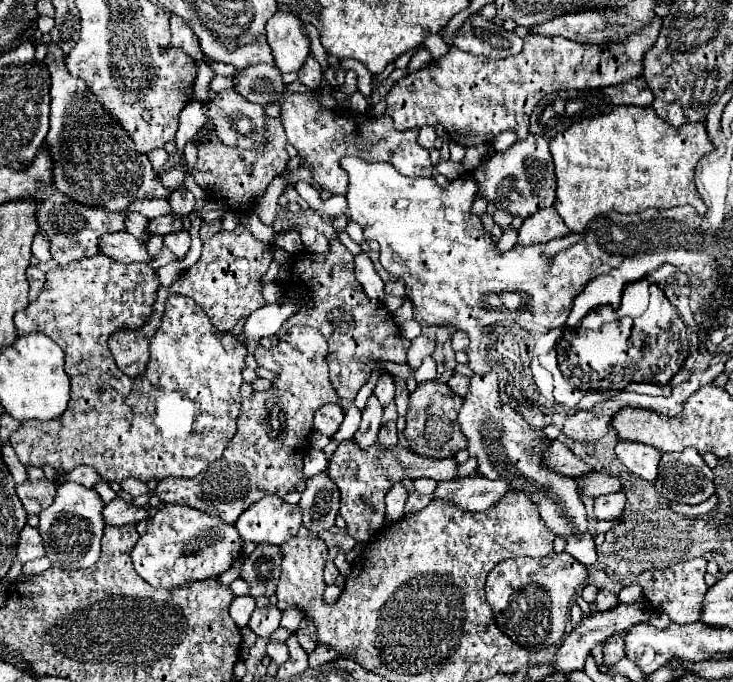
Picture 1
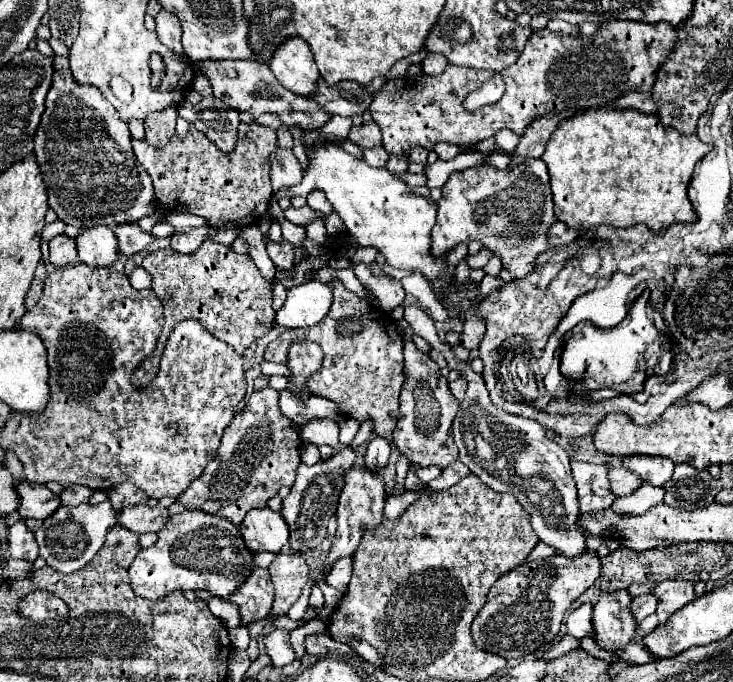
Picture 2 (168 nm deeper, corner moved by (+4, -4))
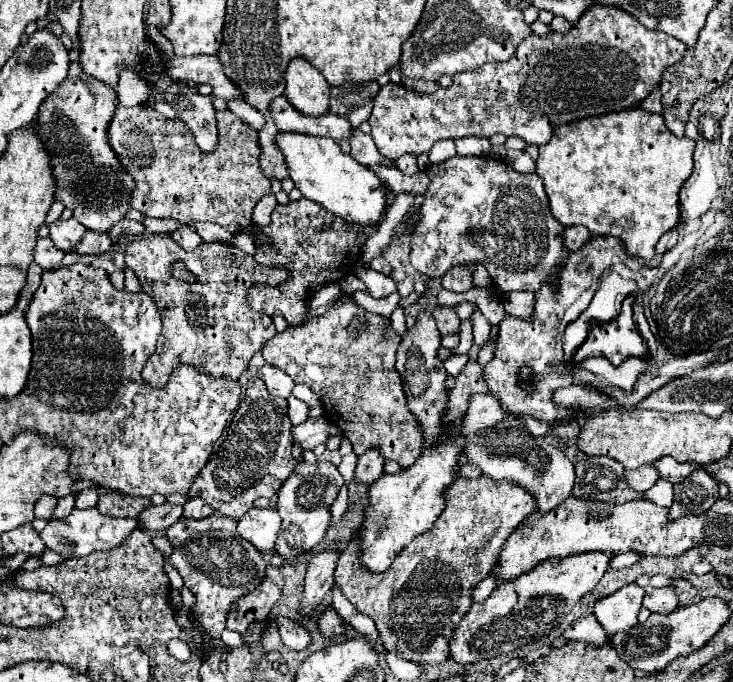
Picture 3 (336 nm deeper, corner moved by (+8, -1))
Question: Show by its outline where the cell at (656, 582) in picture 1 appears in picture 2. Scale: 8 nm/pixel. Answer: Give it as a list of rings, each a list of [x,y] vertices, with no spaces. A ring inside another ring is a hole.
[[[673,578],[659,580],[651,594],[657,596],[659,600],[655,614],[661,624],[665,624],[673,612],[677,612],[679,608],[697,598],[693,580],[673,580]]]

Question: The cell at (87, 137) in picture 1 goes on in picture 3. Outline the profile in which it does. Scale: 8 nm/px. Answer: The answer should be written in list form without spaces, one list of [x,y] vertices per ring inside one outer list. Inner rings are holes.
[[[71,63],[67,79],[41,103],[37,125],[35,125],[51,157],[53,177],[57,181],[55,199],[59,199],[65,207],[71,207],[73,217],[81,221],[81,225],[85,225],[89,231],[99,231],[99,233],[109,231],[113,223],[125,217],[125,213],[129,211],[129,195],[135,185],[133,177],[119,165],[117,155],[107,143],[107,127],[115,113],[115,107],[117,107],[115,91],[109,89],[109,85],[105,85],[103,81],[89,77],[81,69],[81,63]]]

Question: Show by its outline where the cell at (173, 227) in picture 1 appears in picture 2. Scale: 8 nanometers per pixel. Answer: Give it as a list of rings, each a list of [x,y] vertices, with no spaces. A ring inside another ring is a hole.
[[[119,224],[115,226],[115,234],[119,240],[119,252],[125,256],[143,252],[153,240],[157,240],[151,232],[143,232],[139,224]]]

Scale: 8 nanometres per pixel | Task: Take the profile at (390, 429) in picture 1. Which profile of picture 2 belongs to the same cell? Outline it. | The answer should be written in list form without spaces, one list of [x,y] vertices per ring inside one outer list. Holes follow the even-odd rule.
[[[371,440],[365,452],[365,466],[371,470],[381,470],[391,454],[391,446],[387,440]]]

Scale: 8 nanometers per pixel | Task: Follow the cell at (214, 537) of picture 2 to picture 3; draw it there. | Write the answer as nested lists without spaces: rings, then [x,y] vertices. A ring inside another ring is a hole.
[[[211,515],[205,519],[181,519],[171,525],[165,533],[173,543],[175,551],[171,555],[173,565],[179,569],[185,587],[195,595],[193,615],[195,621],[215,639],[221,637],[225,629],[225,619],[231,609],[231,603],[251,593],[265,579],[267,561],[263,555],[237,533],[237,521],[225,515]]]

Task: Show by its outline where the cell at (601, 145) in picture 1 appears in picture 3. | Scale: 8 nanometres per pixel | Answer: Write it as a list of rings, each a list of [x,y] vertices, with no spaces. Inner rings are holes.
[[[629,109],[629,111],[619,111],[619,113],[609,113],[609,115],[601,115],[601,117],[587,117],[581,121],[573,121],[569,125],[557,125],[553,127],[553,137],[547,145],[539,147],[539,157],[537,157],[537,175],[543,181],[545,193],[549,197],[549,205],[551,205],[551,213],[553,217],[563,223],[565,227],[571,225],[585,225],[591,235],[601,237],[601,235],[611,235],[617,237],[625,243],[625,251],[631,257],[639,257],[645,261],[651,261],[655,255],[655,243],[659,241],[659,237],[663,233],[667,233],[669,229],[673,229],[679,223],[679,189],[681,185],[689,179],[691,171],[693,171],[693,149],[695,149],[695,141],[691,141],[689,137],[675,137],[667,127],[661,115],[643,111],[643,109]]]

